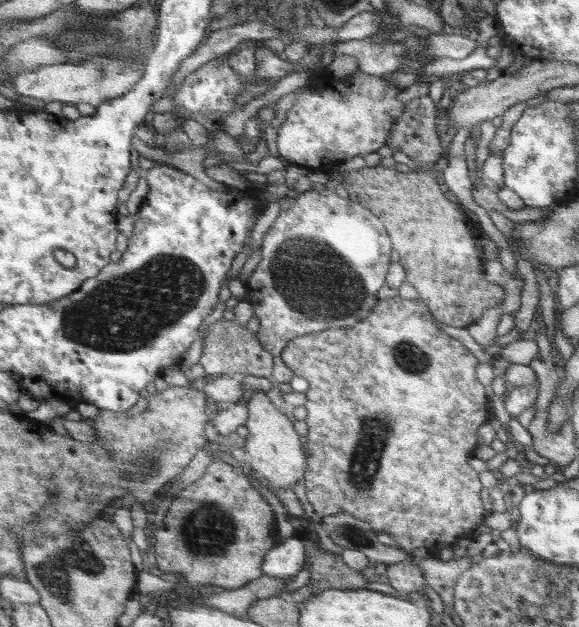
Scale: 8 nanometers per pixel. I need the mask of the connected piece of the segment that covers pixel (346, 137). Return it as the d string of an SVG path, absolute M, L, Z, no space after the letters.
M326 70L306 84L305 91L297 95L297 101L278 128L279 153L289 162L303 165L308 171L338 171L339 165L354 156L375 152L391 136L393 124L401 118L406 106L397 95L401 88L386 77L371 76L362 70L334 80Z

